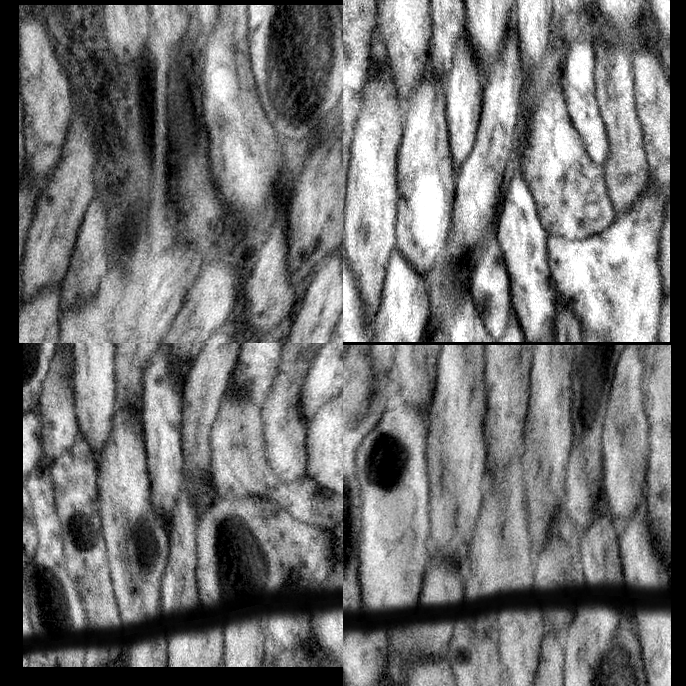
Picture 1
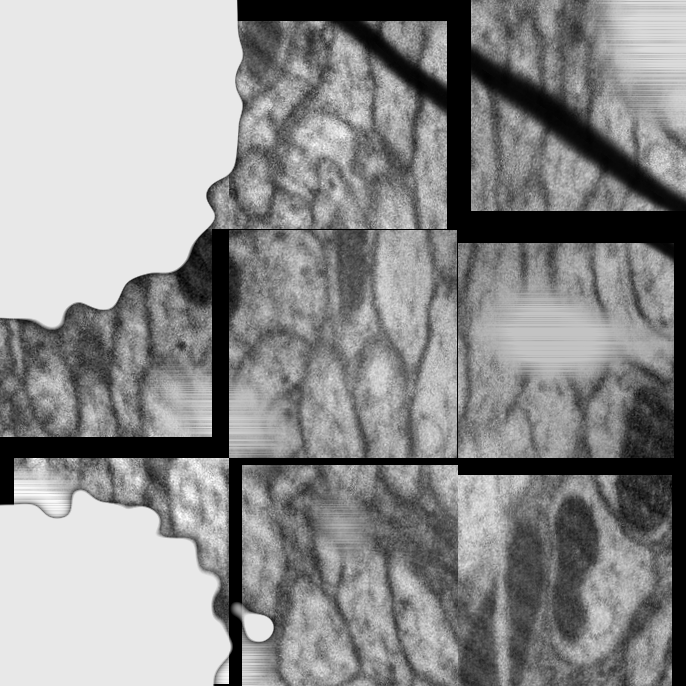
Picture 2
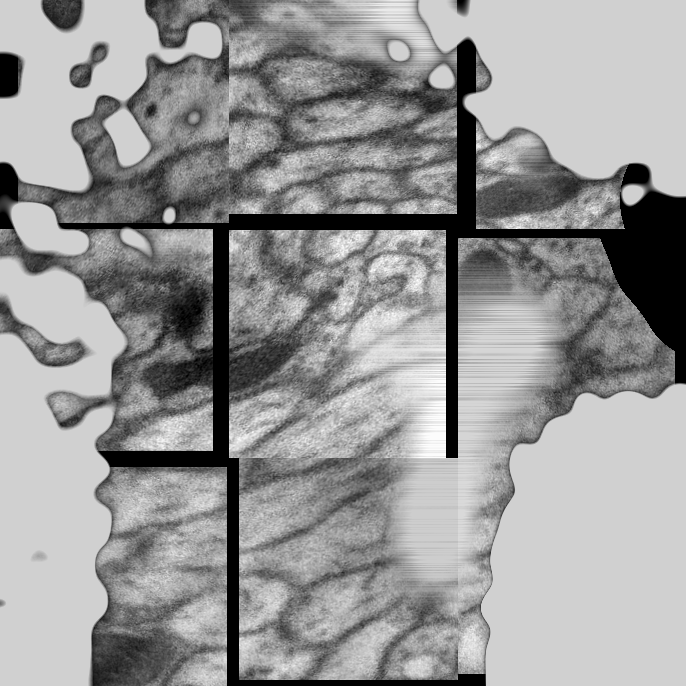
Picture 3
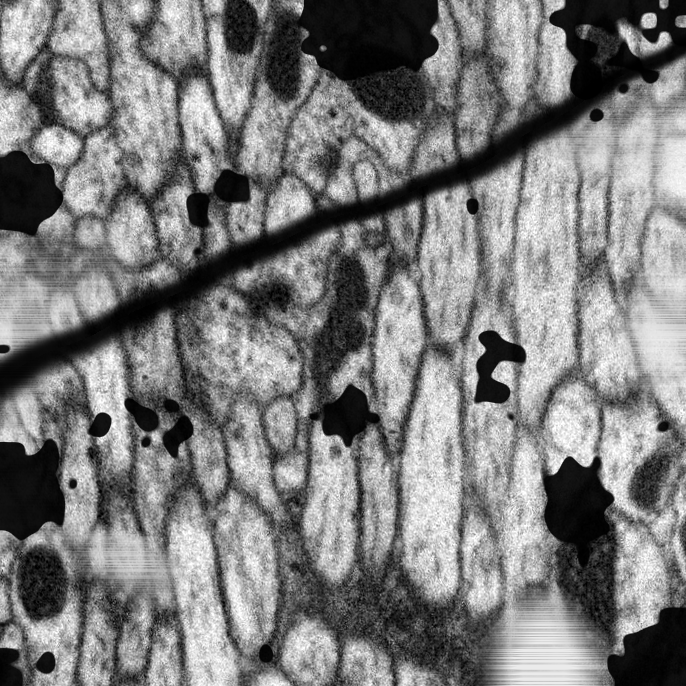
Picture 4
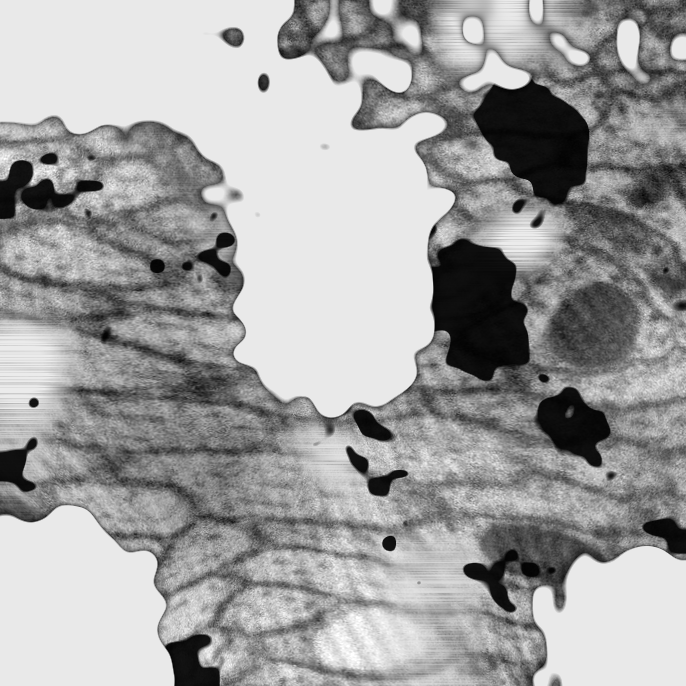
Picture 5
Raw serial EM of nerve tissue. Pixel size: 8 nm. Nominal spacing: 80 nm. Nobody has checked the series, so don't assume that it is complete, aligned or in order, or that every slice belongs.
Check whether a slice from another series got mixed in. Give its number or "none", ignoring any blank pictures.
none

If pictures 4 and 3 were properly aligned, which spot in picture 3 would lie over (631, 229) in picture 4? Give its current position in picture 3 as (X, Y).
(431, 617)

